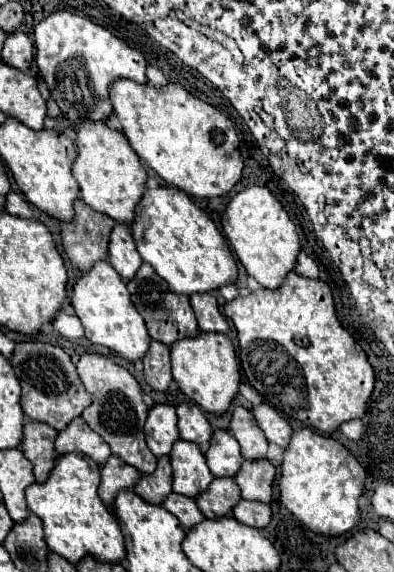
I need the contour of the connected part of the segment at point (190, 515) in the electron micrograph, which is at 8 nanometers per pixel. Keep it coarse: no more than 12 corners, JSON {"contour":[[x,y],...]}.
{"contour":[[170,493],[164,509],[176,515],[184,529],[204,519],[194,499]]}

